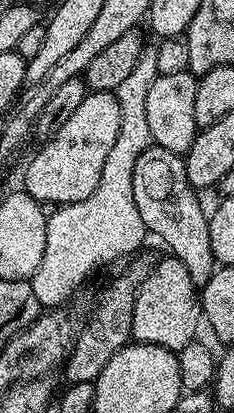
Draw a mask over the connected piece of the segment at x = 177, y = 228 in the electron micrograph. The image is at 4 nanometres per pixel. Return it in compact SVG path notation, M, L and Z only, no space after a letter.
M151 143L140 158L136 158L136 174L132 174L132 198L136 198L136 210L140 210L140 218L144 218L144 226L151 237L159 236L167 244L169 255L180 258L195 288L201 289L212 278L216 261L212 254L212 238L210 237L210 222L207 209L202 209L198 201L199 193L188 182L186 161L181 155L172 150L164 150L159 144Z

